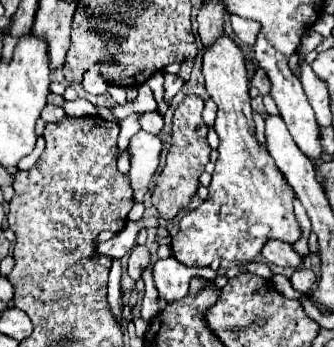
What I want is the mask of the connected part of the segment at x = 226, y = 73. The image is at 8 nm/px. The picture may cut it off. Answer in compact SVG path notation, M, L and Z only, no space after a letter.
M222 35L204 51L202 73L210 99L218 105L214 129L220 137L220 155L208 187L208 199L182 215L180 231L172 237L172 251L178 261L190 267L208 267L214 259L246 265L262 253L262 247L270 239L286 243L300 239L300 225L294 215L296 193L276 167L268 149L256 141L244 55L228 35Z

